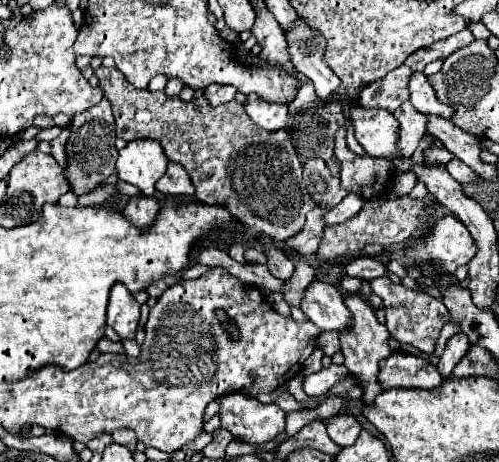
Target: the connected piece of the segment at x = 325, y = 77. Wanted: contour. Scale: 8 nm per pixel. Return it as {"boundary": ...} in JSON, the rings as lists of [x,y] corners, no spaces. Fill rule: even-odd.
{"boundary":[[[298,17],[296,27],[288,27],[284,33],[288,39],[288,55],[294,69],[312,79],[320,99],[330,99],[332,91],[340,85],[340,79],[324,63],[324,37],[320,31],[310,29],[304,17]]]}

